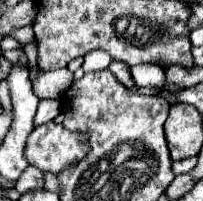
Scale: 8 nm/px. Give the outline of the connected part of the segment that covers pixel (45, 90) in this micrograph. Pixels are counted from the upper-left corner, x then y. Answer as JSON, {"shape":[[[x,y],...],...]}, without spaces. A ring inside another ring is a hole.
{"shape":[[[68,68],[43,71],[36,80],[32,80],[32,90],[40,99],[60,99],[74,82],[74,74]]]}

